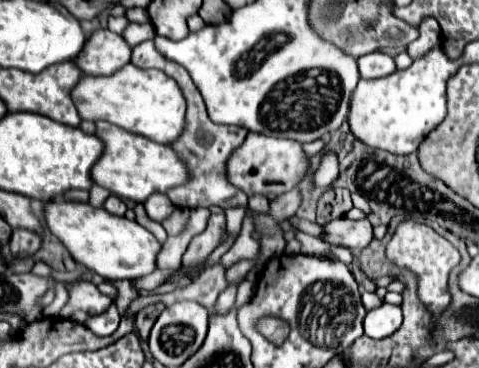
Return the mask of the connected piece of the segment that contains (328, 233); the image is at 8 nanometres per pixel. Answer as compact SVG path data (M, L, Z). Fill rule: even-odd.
M345 217L335 219L331 223L325 223L321 229L321 241L329 245L341 245L353 251L361 251L373 241L373 227L367 217L361 221L351 221Z

